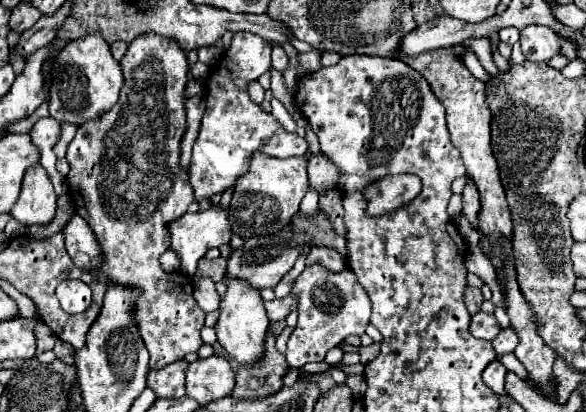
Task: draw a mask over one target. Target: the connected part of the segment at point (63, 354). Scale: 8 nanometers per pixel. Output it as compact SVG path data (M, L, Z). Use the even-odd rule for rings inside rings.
M58 339L56 345L54 345L54 353L56 353L56 357L58 357L60 361L64 361L64 363L74 363L74 349L72 349L70 343L64 343L62 339Z

